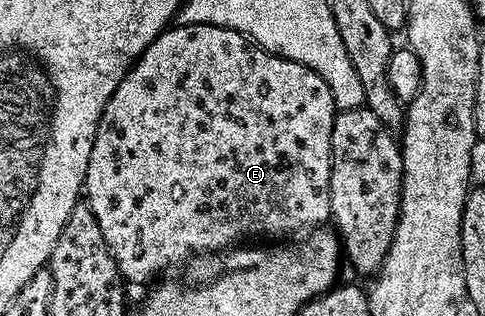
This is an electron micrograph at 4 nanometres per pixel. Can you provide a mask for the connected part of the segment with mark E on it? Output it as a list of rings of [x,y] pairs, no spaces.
[[[174,24],[163,30],[120,80],[116,92],[112,92],[98,121],[92,152],[88,156],[84,202],[92,208],[123,279],[127,283],[153,283],[161,270],[170,270],[188,261],[193,254],[214,254],[249,238],[282,238],[285,234],[301,235],[325,227],[331,221],[330,153],[335,113],[334,97],[328,84],[320,80],[312,68],[281,58],[279,54],[269,54],[255,46],[245,34],[208,24]]]

